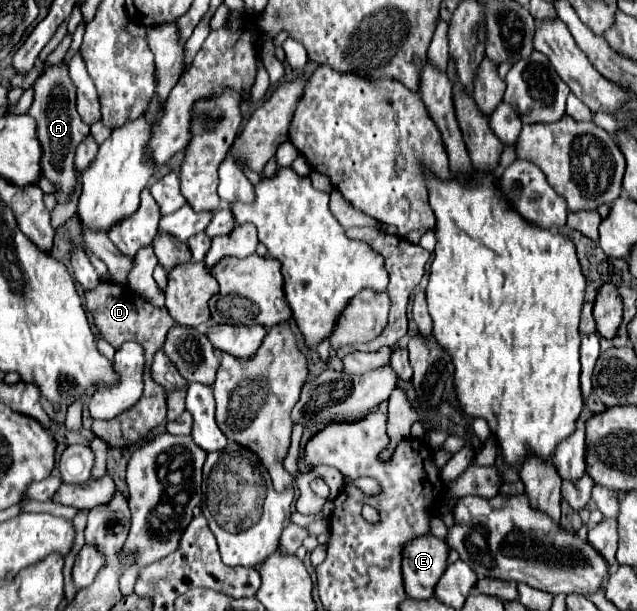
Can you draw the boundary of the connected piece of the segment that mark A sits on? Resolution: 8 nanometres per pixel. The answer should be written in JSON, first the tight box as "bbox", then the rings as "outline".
{"bbox":[28,65,90,203],"outline":[[[64,65],[48,67],[42,77],[34,81],[34,103],[28,109],[28,115],[36,119],[36,135],[42,147],[42,173],[46,179],[50,179],[56,185],[56,203],[66,203],[74,191],[76,185],[76,165],[74,165],[74,153],[76,147],[86,139],[90,127],[82,123],[80,115],[74,107],[74,85],[70,83],[68,69]]]}

